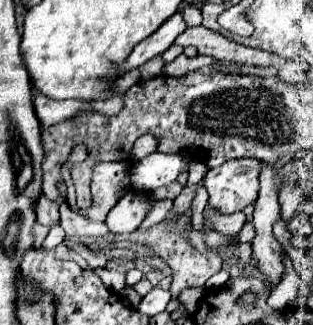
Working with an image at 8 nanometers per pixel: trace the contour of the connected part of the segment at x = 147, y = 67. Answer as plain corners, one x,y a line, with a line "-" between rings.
161,54
157,55
139,67
139,70
141,71
141,79
143,78
144,80
149,80
155,76
160,75
163,66
164,62
162,60

